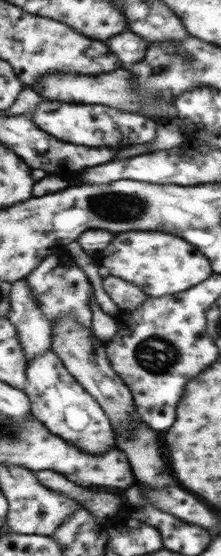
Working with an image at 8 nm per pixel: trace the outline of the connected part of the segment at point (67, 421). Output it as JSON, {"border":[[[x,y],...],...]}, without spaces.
{"border":[[[52,348],[28,362],[26,378],[27,384],[23,392],[30,401],[31,415],[47,430],[95,456],[107,450],[109,446],[115,447],[116,434],[107,414],[97,400],[65,368],[63,361]]]}

